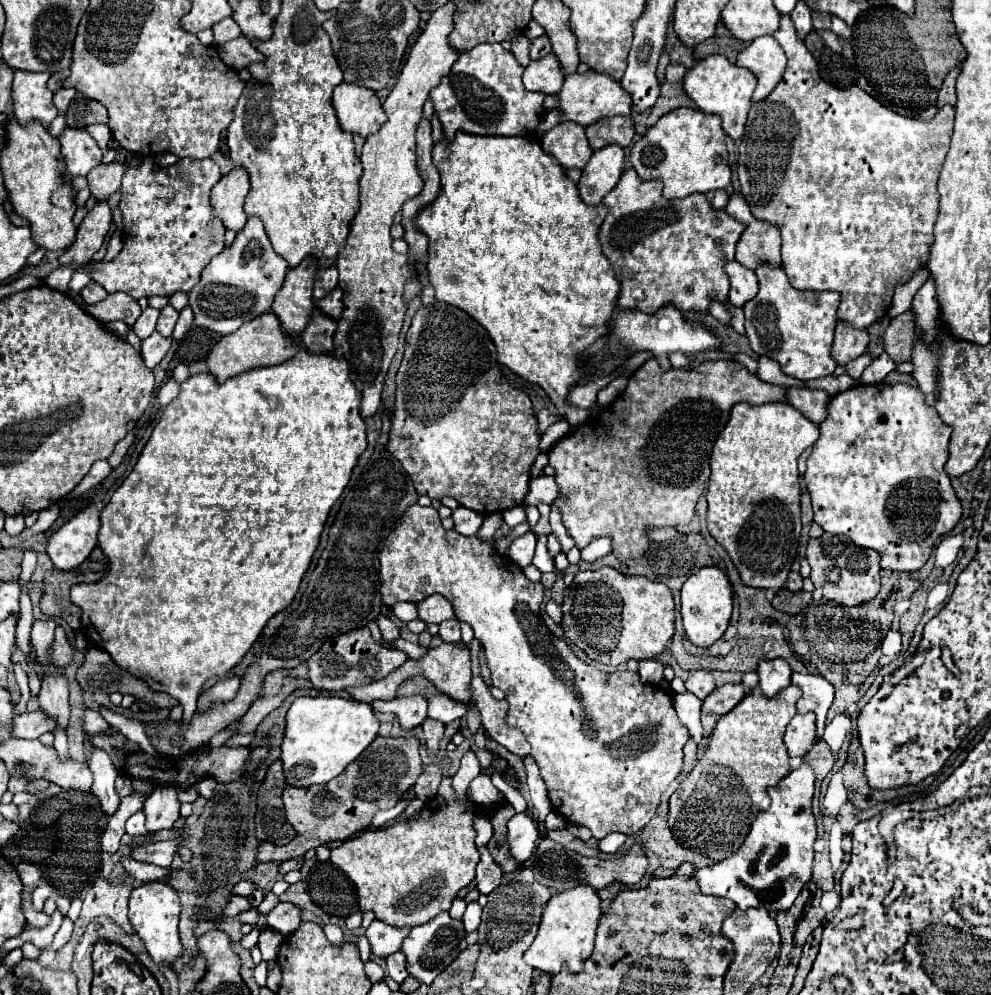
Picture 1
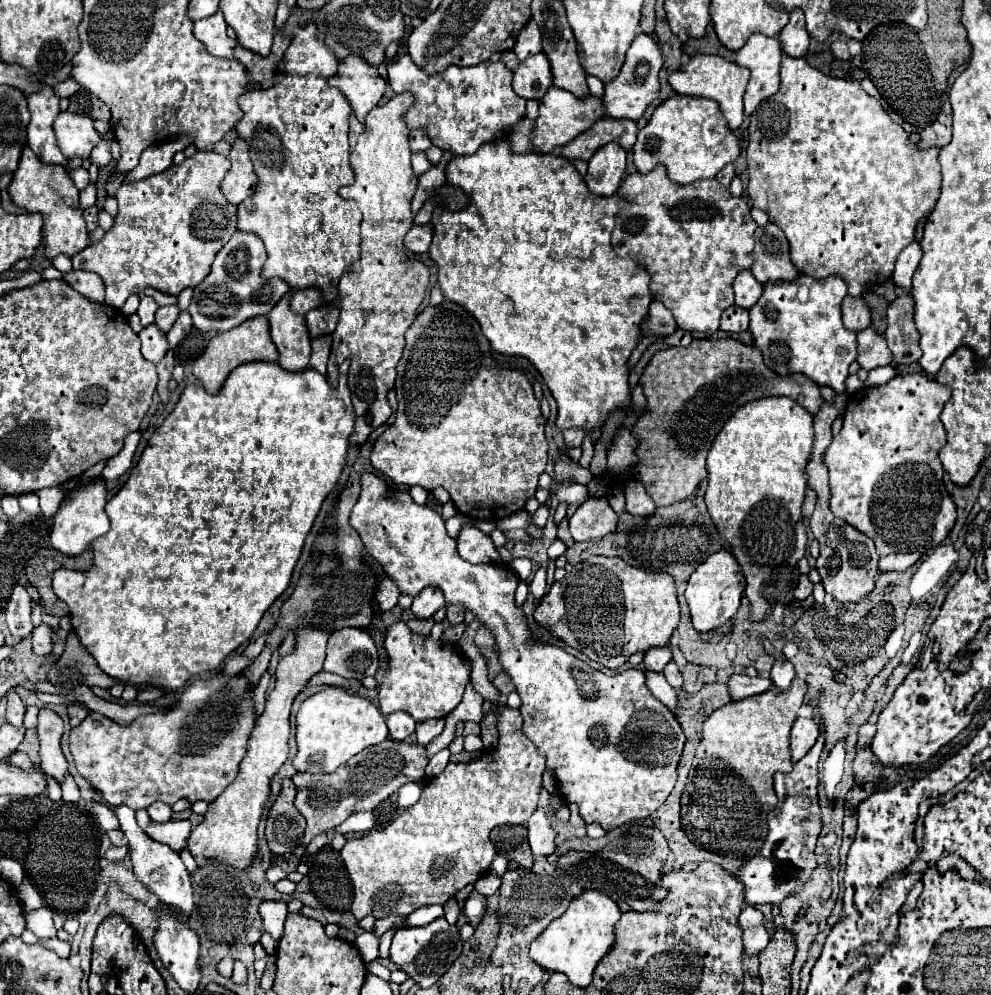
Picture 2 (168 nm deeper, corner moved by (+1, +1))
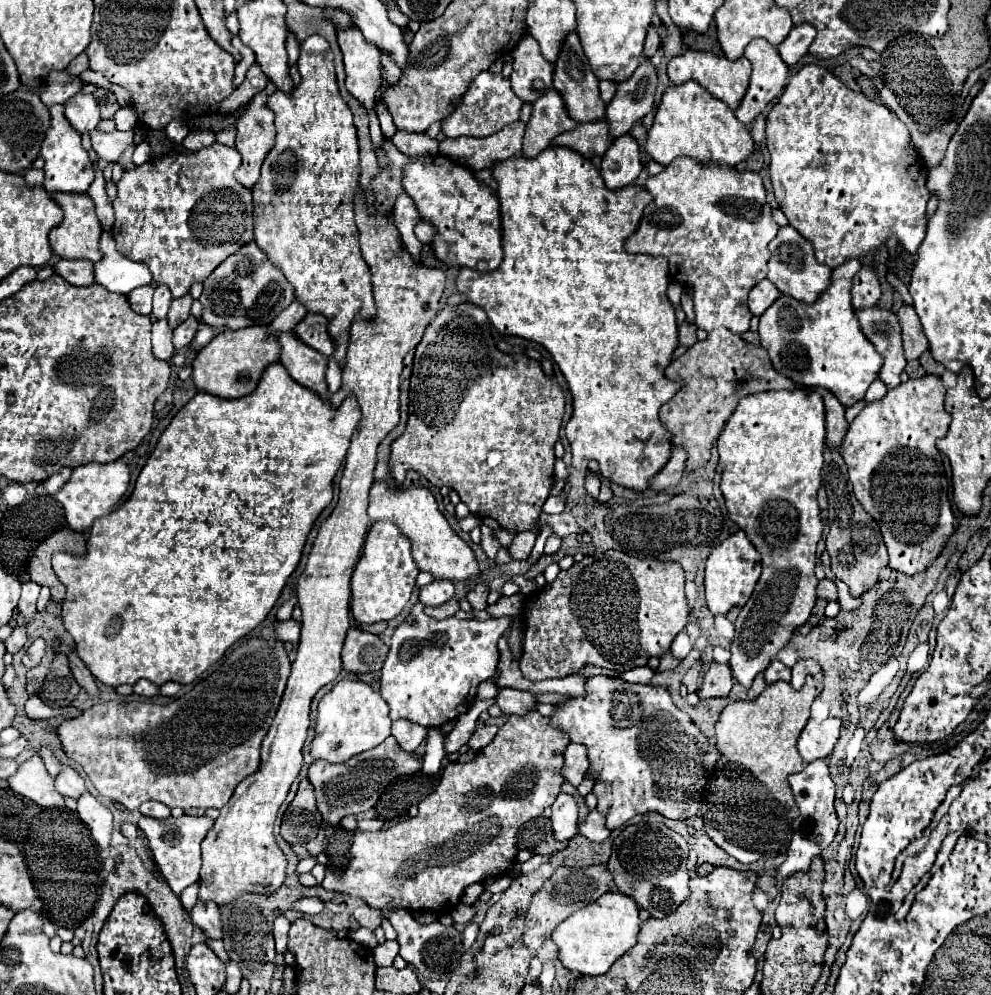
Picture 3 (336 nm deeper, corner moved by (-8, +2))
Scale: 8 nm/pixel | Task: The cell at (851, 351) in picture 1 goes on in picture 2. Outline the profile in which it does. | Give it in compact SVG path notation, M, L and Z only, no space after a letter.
M845 298L843 304L843 324L851 332L861 332L871 324L871 314L863 298Z

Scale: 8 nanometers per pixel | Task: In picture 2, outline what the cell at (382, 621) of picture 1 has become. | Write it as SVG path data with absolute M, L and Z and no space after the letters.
M393 622L385 634L385 650L389 654L389 670L379 684L379 704L381 704L383 714L405 710L417 722L425 722L431 718L443 718L457 708L457 704L461 702L461 696L463 696L463 688L469 680L469 666L465 664L463 656L459 656L455 652L455 648L451 644L443 644L441 640L433 642L429 636L421 638L421 636L413 634L405 622Z

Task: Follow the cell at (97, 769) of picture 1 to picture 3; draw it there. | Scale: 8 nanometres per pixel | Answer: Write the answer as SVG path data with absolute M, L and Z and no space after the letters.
M196 903L192 909L192 919L194 919L192 923L200 927L208 939L222 939L222 919L216 903L210 905Z

